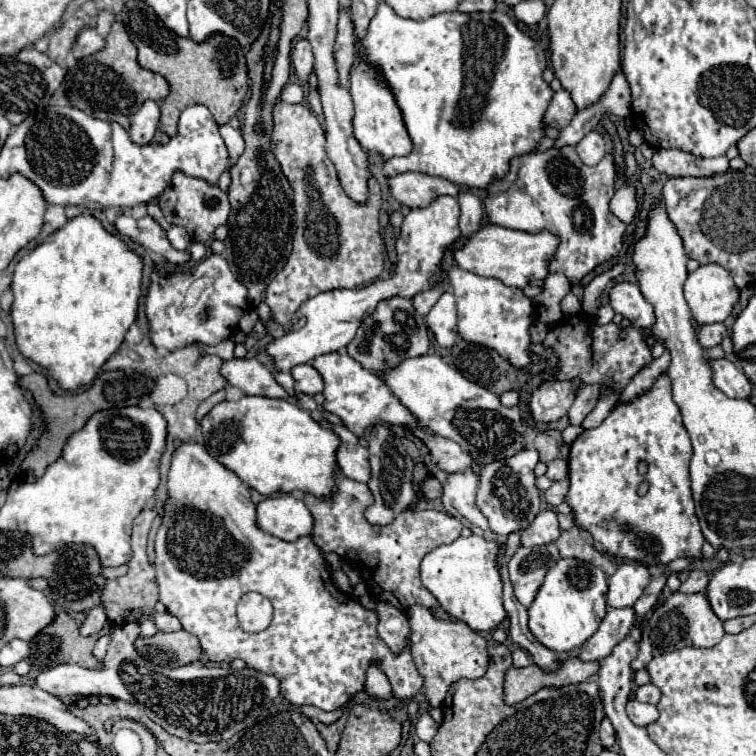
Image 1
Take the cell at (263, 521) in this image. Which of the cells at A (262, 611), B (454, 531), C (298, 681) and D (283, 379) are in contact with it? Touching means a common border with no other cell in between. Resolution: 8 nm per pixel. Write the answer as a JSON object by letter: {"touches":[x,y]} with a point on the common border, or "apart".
{"A":"apart","B":{"touches":[310,514]},"C":{"touches":[273,534]},"D":"apart"}

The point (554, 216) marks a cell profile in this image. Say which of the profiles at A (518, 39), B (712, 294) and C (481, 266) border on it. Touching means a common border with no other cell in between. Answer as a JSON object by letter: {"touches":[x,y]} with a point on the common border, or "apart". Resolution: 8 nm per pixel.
{"A":{"touches":[508,167]},"B":"apart","C":{"touches":[531,233]}}

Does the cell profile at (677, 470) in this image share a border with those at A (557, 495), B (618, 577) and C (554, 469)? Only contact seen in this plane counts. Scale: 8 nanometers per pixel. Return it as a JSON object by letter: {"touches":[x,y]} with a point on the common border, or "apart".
{"A":{"touches":[568,488]},"B":{"touches":[640,562]},"C":{"touches":[567,468]}}

